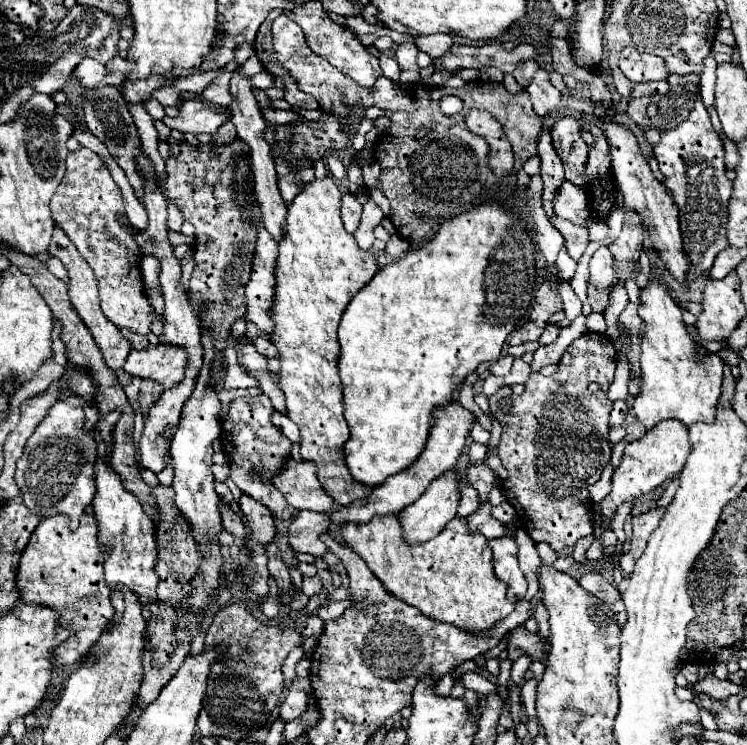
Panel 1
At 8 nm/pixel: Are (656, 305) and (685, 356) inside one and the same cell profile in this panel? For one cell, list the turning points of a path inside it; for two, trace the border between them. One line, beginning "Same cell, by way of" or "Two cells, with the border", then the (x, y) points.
Same cell, by way of (669, 331)

